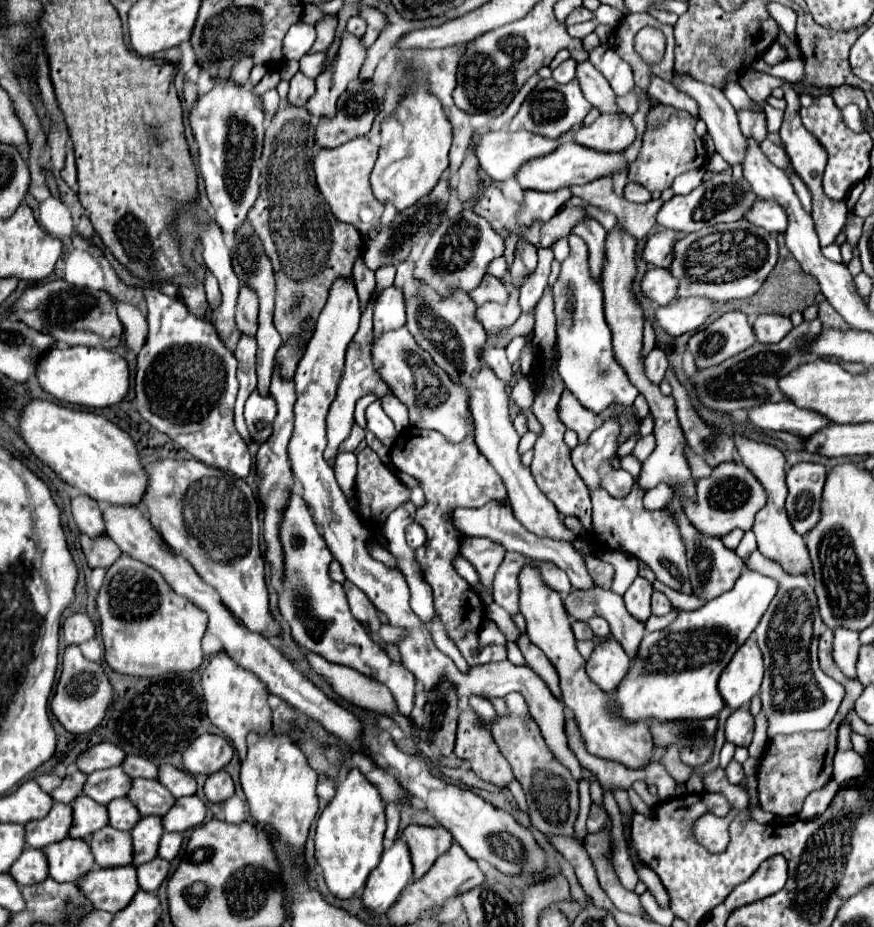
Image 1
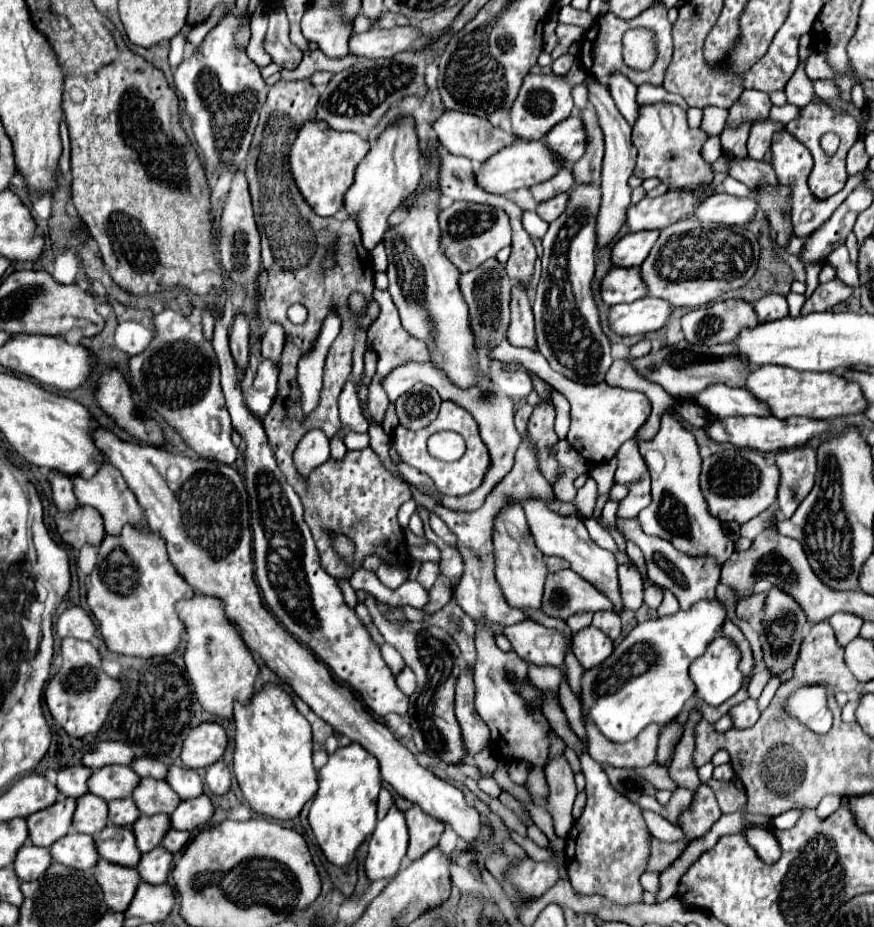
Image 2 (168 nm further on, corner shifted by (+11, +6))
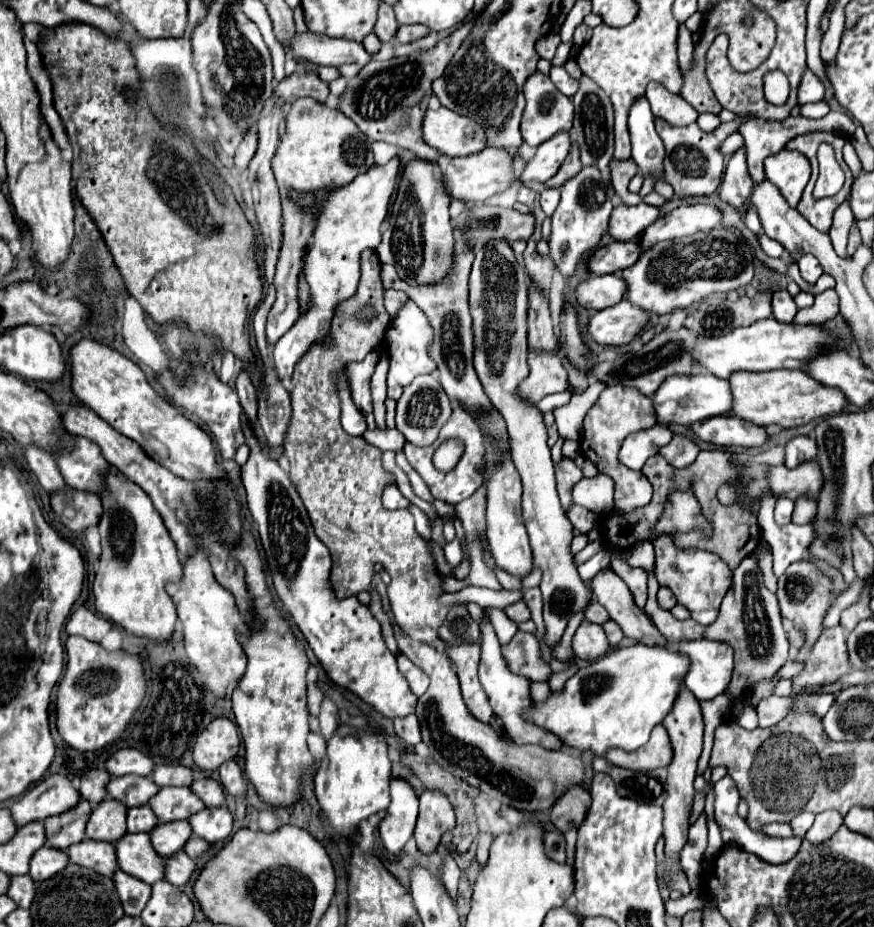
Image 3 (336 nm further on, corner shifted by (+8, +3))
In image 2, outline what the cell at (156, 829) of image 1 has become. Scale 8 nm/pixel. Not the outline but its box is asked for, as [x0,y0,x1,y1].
[133,814,169,852]

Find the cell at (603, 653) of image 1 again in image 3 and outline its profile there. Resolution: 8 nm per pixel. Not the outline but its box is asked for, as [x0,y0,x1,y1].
[572,621,608,661]

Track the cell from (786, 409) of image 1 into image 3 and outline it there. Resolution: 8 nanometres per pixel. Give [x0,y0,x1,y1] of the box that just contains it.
[652,371,732,425]

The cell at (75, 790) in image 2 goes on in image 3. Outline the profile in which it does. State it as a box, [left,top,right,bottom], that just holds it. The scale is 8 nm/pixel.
[80,769,110,805]

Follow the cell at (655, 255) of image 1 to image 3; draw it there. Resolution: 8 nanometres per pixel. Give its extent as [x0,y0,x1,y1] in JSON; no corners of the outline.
[588,241,640,275]

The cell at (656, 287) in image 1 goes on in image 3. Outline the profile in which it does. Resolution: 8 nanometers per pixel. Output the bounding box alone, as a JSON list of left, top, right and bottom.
[576,275,626,309]

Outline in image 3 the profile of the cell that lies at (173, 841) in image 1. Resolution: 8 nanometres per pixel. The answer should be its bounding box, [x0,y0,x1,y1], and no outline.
[184,837,212,859]

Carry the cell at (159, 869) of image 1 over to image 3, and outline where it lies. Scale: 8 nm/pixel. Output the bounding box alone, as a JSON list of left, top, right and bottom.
[166,851,196,889]

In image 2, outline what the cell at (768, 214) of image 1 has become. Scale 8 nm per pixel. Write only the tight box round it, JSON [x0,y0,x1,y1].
[695,192,757,224]

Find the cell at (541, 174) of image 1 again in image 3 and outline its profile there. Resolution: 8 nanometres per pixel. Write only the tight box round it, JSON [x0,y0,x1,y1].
[444,147,514,203]

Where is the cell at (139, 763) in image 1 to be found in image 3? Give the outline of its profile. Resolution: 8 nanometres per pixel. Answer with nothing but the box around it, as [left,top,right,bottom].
[152,765,194,787]

